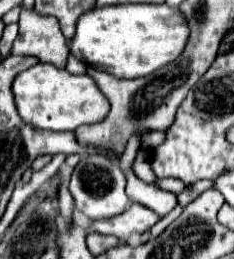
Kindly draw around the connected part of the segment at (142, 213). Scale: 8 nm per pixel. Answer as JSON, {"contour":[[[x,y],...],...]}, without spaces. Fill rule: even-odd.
{"contour":[[[132,203],[124,213],[114,215],[110,219],[98,219],[92,221],[92,231],[104,233],[104,235],[116,235],[126,243],[130,233],[144,233],[148,231],[160,217],[154,215],[148,207],[142,207],[140,203]]]}

